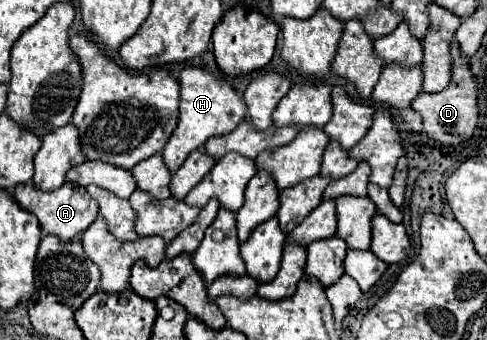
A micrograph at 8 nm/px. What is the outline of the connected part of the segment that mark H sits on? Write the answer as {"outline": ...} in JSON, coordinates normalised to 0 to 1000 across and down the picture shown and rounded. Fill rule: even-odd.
{"outline":[[[380,200],[368,224],[372,241],[372,294],[368,294],[368,359],[347,418],[335,435],[335,471],[351,506],[368,494],[380,465],[413,435],[433,400],[454,400],[474,388],[503,341],[507,312],[503,294],[487,276],[474,235],[462,224],[441,224],[417,200]]]}

